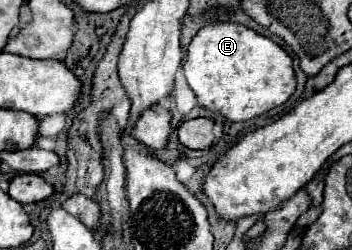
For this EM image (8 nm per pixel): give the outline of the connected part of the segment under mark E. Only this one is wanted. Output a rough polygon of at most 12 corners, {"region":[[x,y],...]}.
{"region":[[231,22],[201,28],[183,70],[197,102],[231,122],[297,86],[277,42]]}

